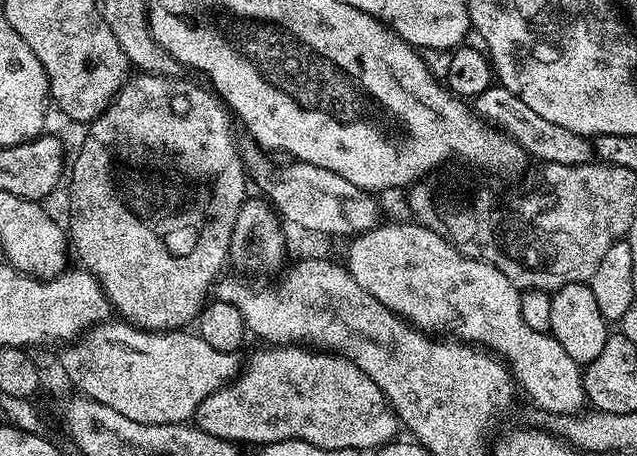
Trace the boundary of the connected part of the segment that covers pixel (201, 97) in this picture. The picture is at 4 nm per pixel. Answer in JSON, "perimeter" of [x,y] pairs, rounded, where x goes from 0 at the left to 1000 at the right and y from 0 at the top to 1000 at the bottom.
{"perimeter":[[[209,162],[201,169],[196,178],[196,186],[190,191],[188,200],[184,202],[182,215],[174,221],[168,232],[165,248],[160,254],[154,254],[151,263],[144,265],[138,274],[140,292],[133,298],[133,309],[127,316],[127,327],[121,333],[121,344],[113,344],[111,351],[111,377],[115,368],[115,388],[108,395],[108,491],[105,489],[105,509],[111,520],[111,544],[127,568],[126,586],[132,594],[141,596],[151,614],[159,621],[159,632],[165,638],[165,649],[171,658],[173,669],[181,678],[192,704],[198,711],[206,711],[212,719],[220,719],[229,728],[275,728],[279,724],[290,724],[298,717],[308,704],[309,695],[316,691],[316,678],[322,673],[325,664],[325,651],[331,640],[331,625],[349,603],[350,590],[347,586],[353,579],[353,559],[358,557],[359,544],[366,535],[366,498],[369,496],[369,478],[375,469],[380,447],[388,436],[388,423],[385,423],[385,395],[388,399],[388,375],[385,353],[380,336],[374,329],[372,316],[366,309],[366,281],[359,274],[363,265],[361,248],[356,243],[355,230],[349,226],[345,217],[339,219],[331,204],[322,193],[314,193],[309,184],[301,184],[297,175],[270,175],[270,164],[229,164],[229,162]]]}

